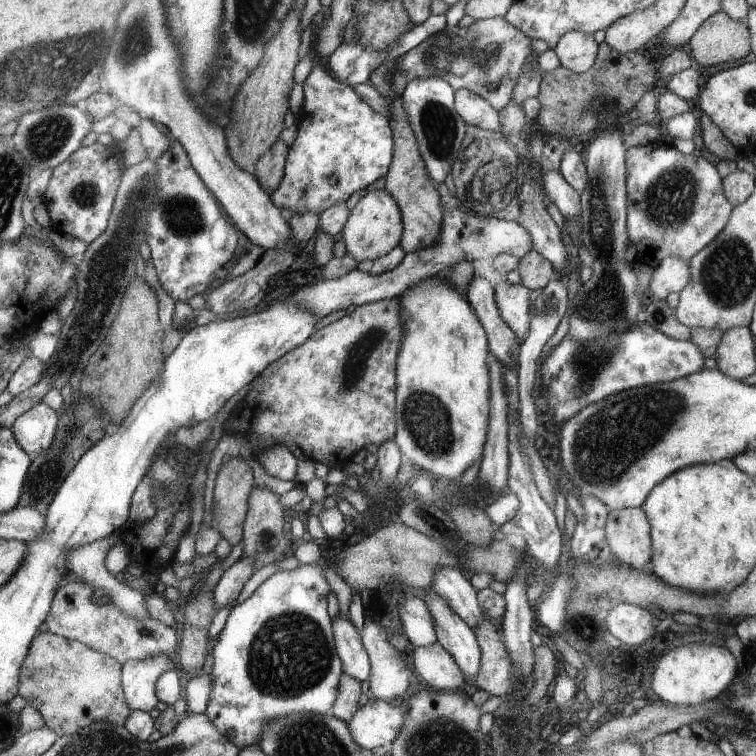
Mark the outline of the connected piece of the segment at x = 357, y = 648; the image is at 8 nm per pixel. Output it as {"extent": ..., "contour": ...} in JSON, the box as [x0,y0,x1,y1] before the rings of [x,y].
{"extent":[333,613,371,683],"contour":[[[341,613],[334,617],[333,625],[338,656],[342,659],[345,676],[352,676],[363,683],[370,677],[371,664],[361,632]]]}

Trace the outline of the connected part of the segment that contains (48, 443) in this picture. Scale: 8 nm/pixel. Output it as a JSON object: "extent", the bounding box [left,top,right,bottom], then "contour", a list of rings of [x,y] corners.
{"extent":[13,403,60,456],"contour":[[[45,403],[23,412],[13,422],[18,444],[31,456],[39,455],[53,446],[60,418],[57,411]]]}

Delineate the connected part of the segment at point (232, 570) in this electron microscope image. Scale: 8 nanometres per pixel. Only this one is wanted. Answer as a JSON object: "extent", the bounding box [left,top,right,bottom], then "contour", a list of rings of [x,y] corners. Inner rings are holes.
{"extent":[213,557,255,608],"contour":[[[240,557],[232,566],[223,572],[219,582],[214,588],[213,597],[215,608],[223,608],[234,602],[244,584],[255,572],[255,560],[252,557]]]}

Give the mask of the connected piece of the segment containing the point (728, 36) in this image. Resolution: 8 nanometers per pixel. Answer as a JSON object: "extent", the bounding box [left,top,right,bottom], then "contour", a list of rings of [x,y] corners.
{"extent":[688,11,750,66],"contour":[[[723,11],[710,16],[688,43],[697,65],[715,66],[740,60],[750,54],[750,30],[742,20],[733,20]]]}

